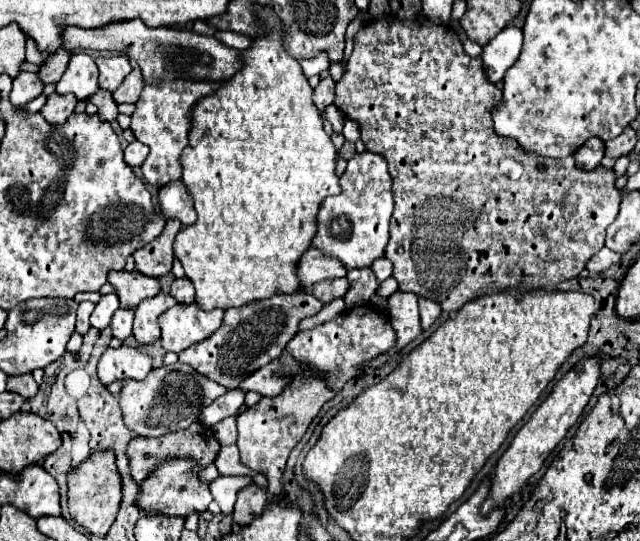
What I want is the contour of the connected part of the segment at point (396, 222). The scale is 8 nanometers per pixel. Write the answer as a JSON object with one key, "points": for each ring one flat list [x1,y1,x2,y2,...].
{"points":[[384,16,378,20,368,22,362,26,354,36,354,50,348,60,348,72,342,76,342,80,336,84,336,108,350,120,356,120,360,124,360,134,366,144,366,150,374,154,382,154,388,160,390,176,394,178,392,194,394,194,394,214,390,220,390,242,386,246,386,258,394,264,394,278,400,284,402,292,414,292,424,298,432,298,442,306,444,312,458,312,466,302,476,300,478,296,492,296,498,292,506,292,508,288,518,290,520,294,532,292,532,290,554,290,560,282,576,278,584,268,586,262,604,248,604,236,606,228,614,222,618,216,620,206,620,192,614,186,614,172,598,166,592,172,580,170,574,166,574,158,544,158,532,152,522,152,512,140,502,140,494,132,494,126,490,124,490,112,494,104,500,100,500,90,488,80,482,60,470,58,458,34,452,30,450,24,434,24,426,16,418,16,414,20,400,20,394,16]]}

